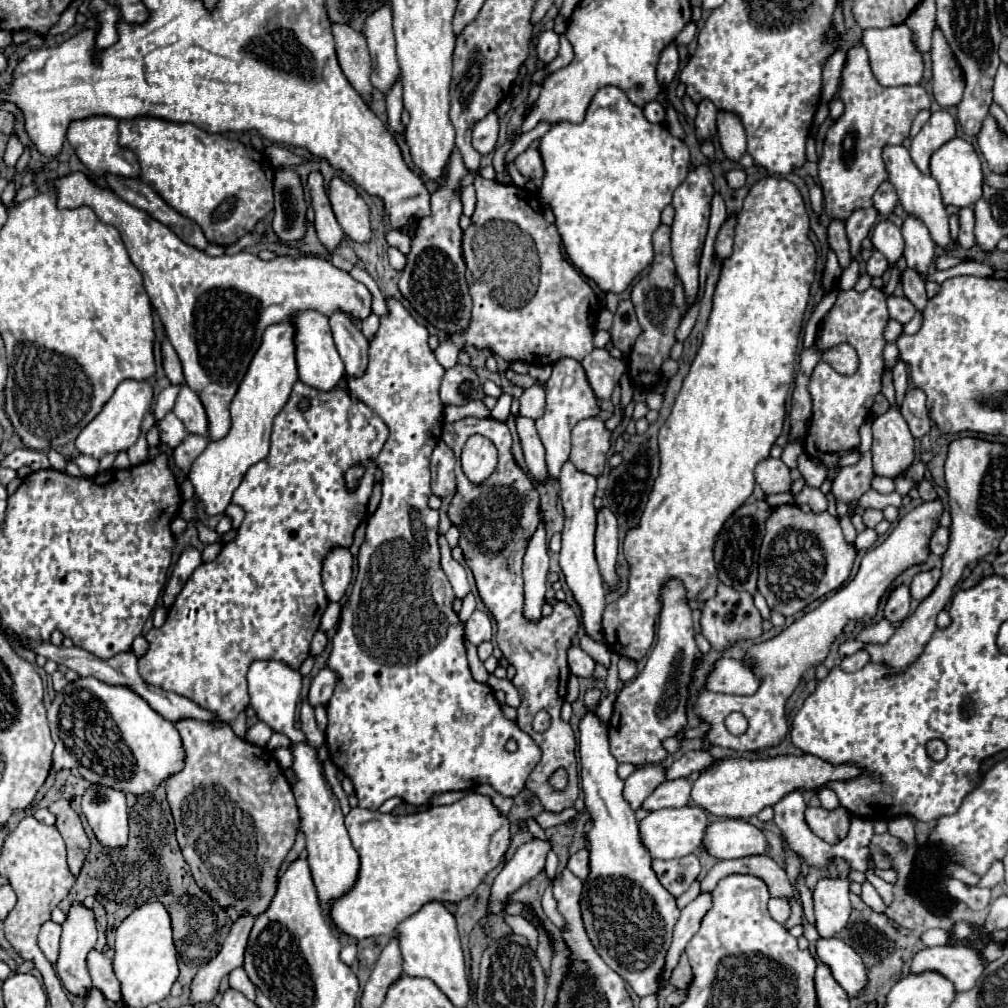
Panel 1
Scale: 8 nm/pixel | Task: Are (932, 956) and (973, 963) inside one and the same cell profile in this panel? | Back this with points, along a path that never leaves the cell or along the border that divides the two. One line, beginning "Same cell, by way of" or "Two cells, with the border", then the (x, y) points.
Same cell, by way of (953, 955)

